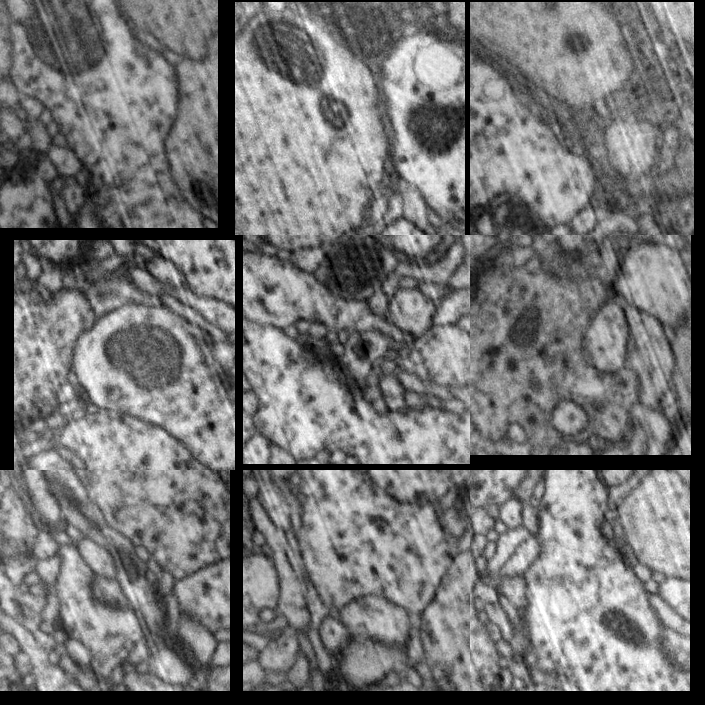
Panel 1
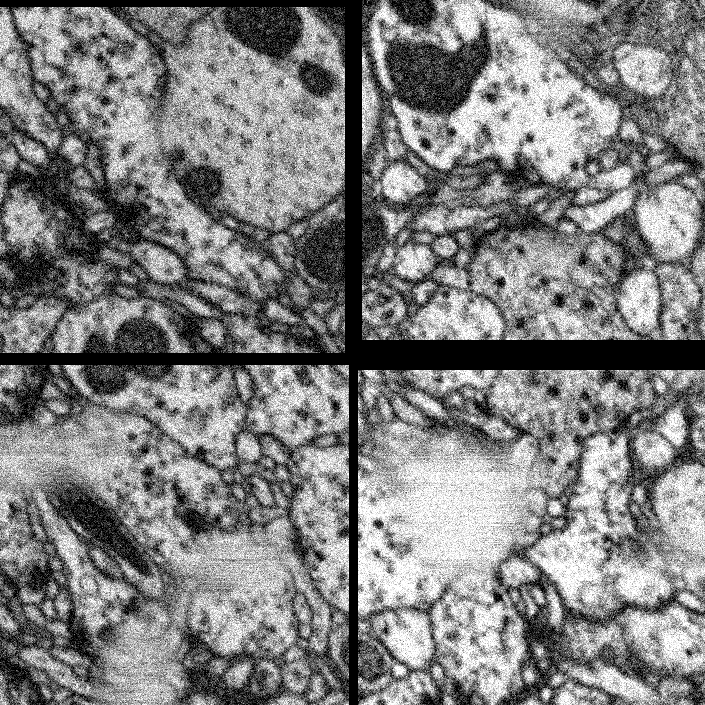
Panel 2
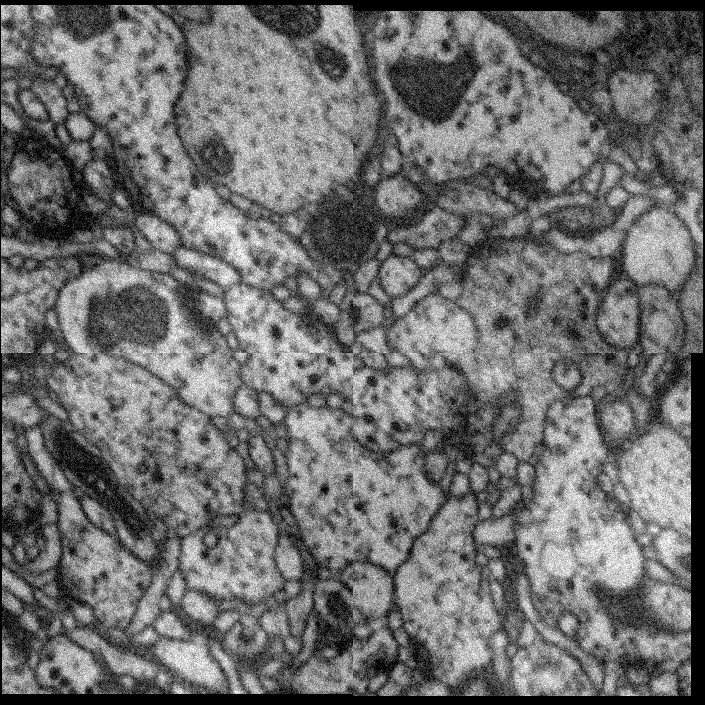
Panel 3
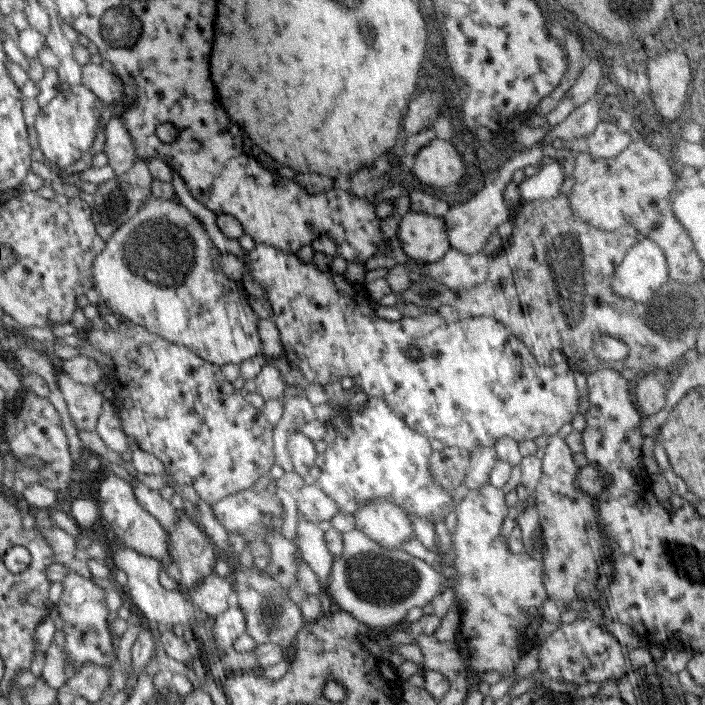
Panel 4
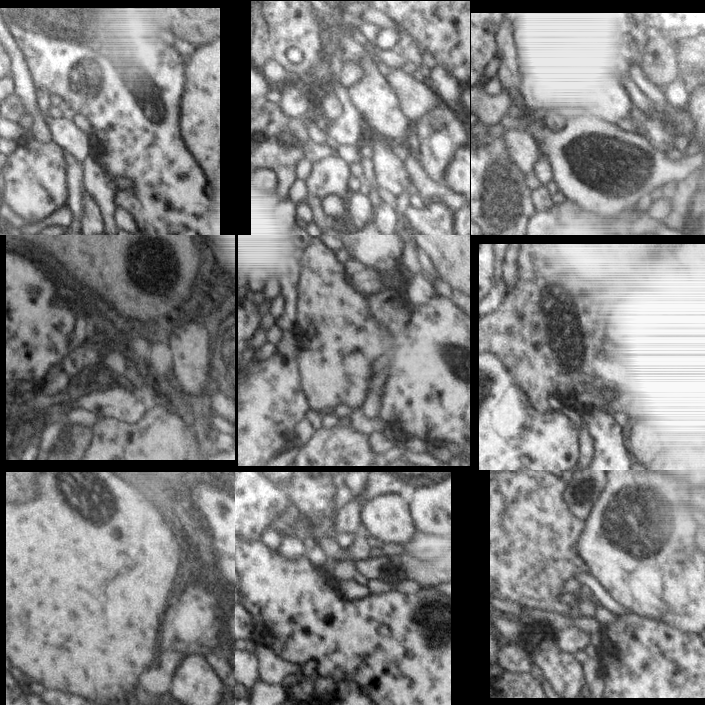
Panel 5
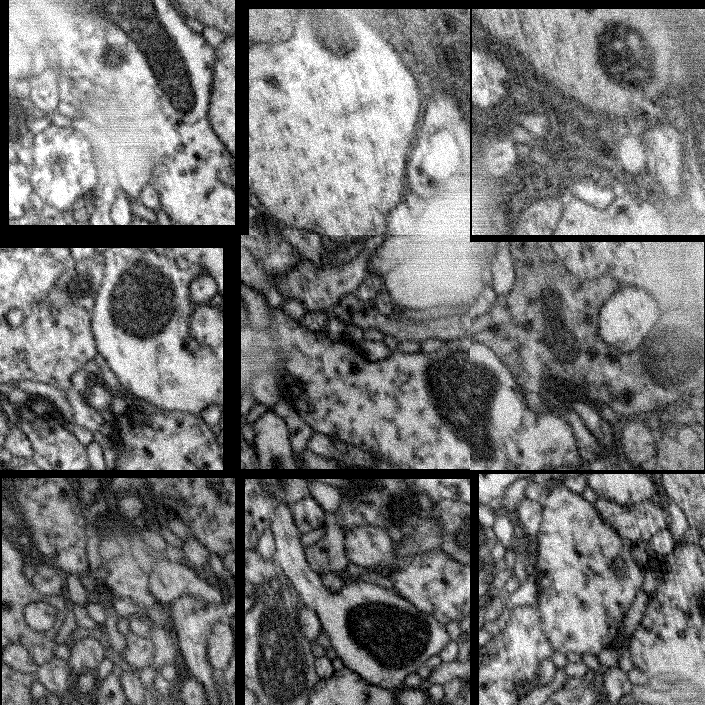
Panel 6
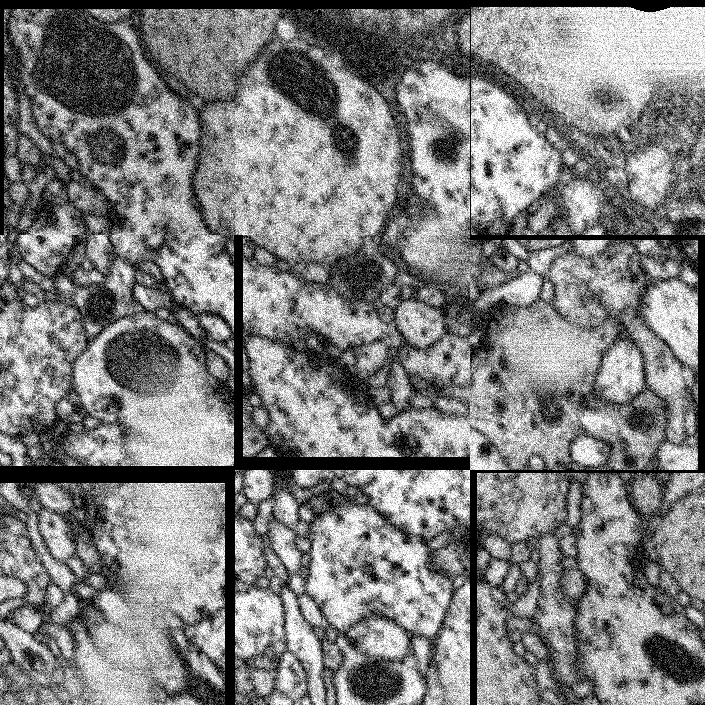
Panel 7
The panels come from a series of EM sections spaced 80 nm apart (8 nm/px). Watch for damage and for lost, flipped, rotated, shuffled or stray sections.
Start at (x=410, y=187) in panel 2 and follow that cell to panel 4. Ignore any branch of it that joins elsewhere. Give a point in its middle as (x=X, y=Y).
(x=439, y=165)

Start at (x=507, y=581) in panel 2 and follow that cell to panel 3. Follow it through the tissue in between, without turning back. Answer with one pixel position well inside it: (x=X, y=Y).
(x=495, y=532)

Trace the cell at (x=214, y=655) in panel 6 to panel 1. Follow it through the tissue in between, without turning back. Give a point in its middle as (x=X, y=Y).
(x=168, y=665)

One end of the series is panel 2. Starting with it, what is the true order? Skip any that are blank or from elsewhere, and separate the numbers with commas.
2, 3, 1, 7, 4, 5, 6

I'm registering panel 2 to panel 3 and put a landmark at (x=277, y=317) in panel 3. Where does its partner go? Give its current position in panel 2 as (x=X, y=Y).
(x=278, y=340)

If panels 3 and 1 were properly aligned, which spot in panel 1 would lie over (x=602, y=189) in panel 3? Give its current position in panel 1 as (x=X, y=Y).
(x=594, y=229)

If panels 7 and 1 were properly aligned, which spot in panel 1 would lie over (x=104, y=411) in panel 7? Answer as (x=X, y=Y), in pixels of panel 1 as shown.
(x=111, y=399)

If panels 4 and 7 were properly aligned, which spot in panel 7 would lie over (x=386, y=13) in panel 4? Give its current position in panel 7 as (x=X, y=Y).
(x=368, y=127)

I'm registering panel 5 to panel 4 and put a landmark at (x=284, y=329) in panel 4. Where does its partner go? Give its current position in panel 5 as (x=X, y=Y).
(x=249, y=608)

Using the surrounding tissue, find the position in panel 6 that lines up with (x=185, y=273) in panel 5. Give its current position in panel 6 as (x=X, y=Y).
(x=651, y=57)

